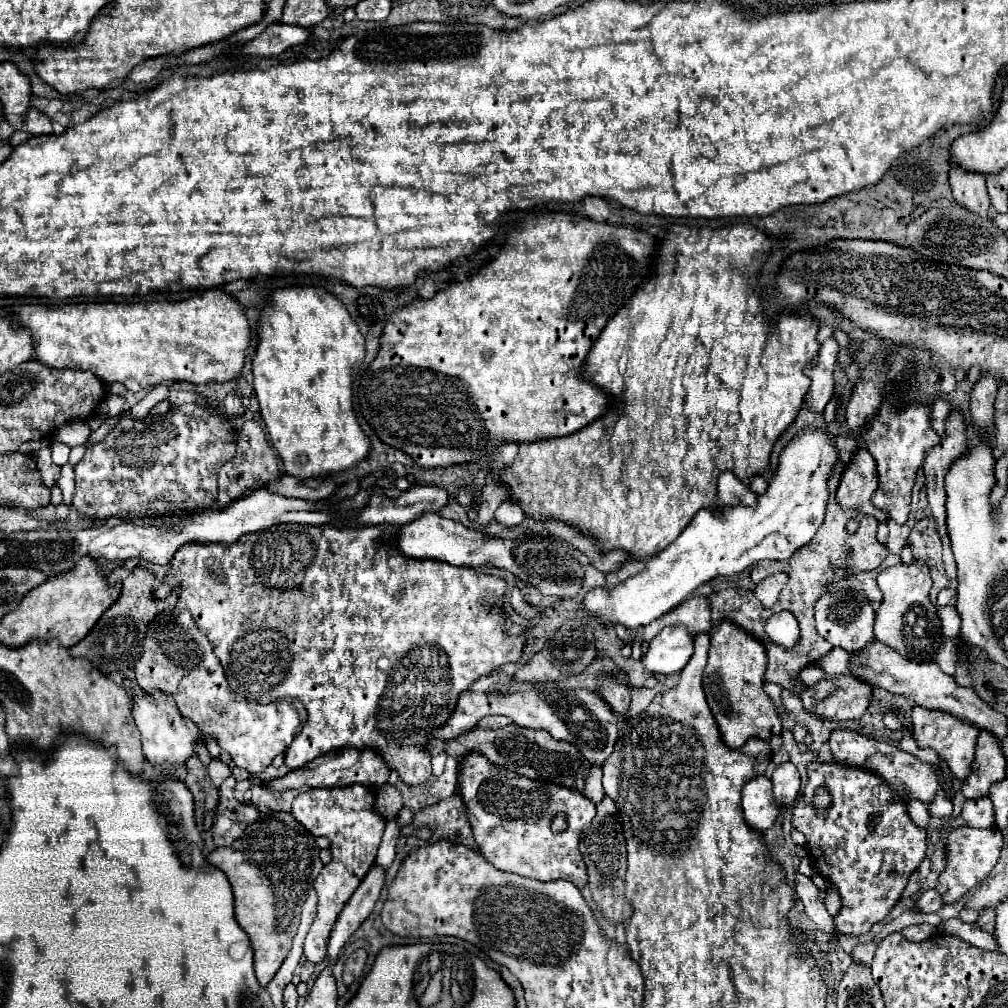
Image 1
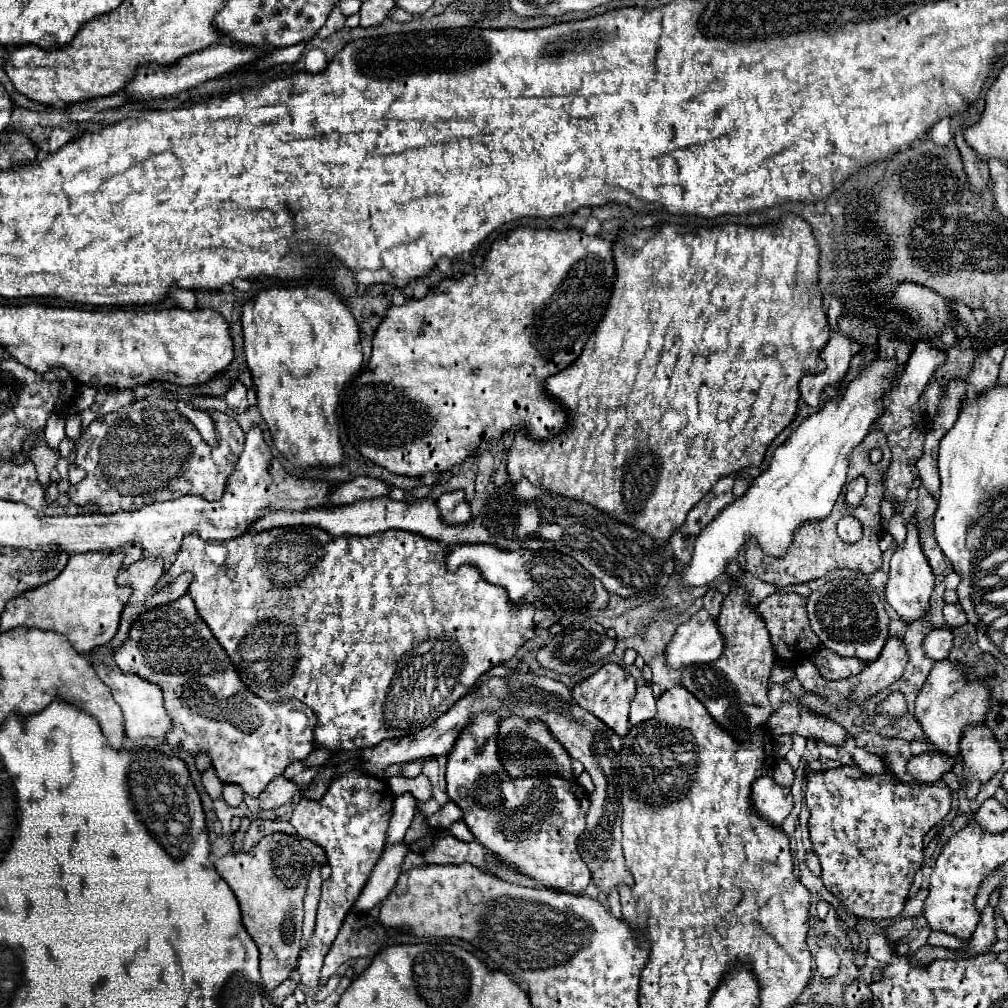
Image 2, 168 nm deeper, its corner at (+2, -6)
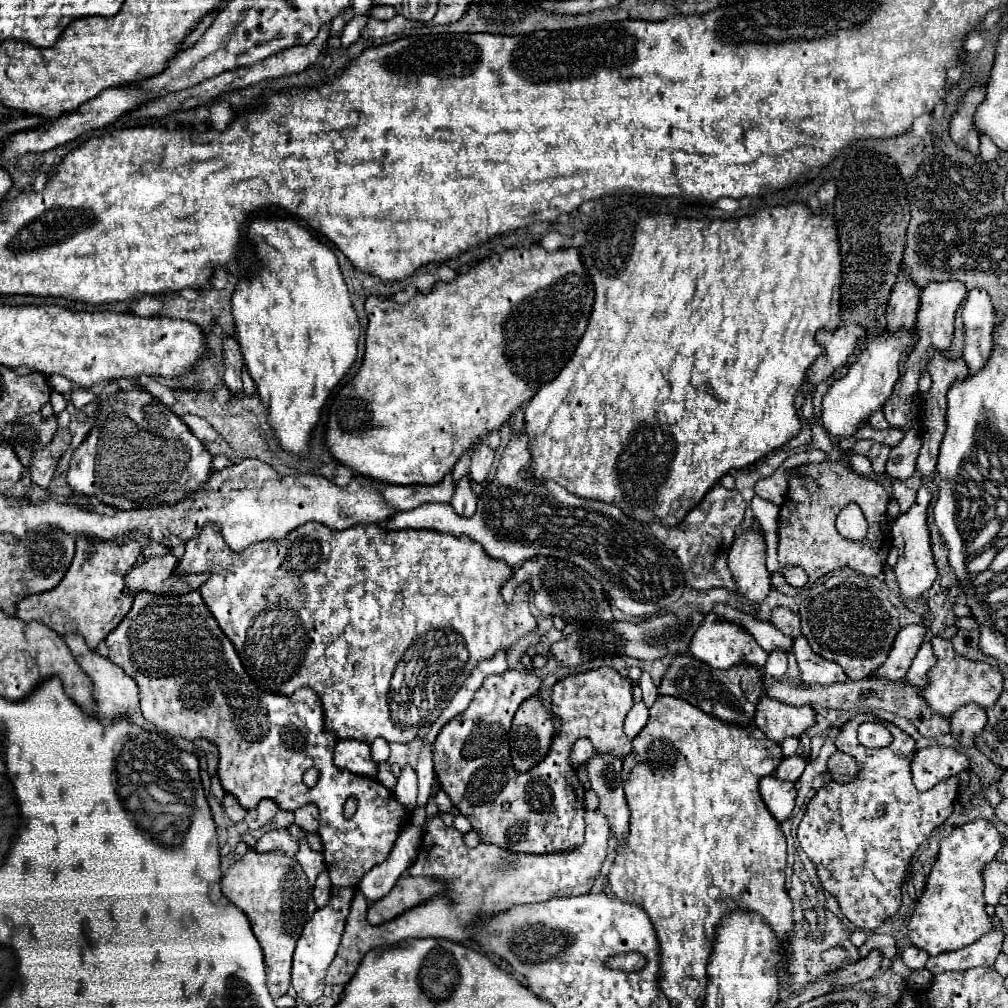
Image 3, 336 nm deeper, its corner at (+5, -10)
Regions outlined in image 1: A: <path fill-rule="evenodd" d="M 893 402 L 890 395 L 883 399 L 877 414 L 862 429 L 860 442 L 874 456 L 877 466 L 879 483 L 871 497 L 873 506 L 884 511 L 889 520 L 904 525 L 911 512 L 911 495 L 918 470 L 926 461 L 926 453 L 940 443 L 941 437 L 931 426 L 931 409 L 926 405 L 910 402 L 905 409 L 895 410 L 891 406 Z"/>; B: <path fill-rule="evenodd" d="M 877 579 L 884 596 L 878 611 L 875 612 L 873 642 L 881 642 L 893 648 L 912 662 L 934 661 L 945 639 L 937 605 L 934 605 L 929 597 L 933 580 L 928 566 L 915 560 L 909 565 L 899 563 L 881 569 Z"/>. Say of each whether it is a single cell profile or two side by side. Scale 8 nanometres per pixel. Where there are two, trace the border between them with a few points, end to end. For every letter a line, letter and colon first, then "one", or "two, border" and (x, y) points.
A: one
B: one

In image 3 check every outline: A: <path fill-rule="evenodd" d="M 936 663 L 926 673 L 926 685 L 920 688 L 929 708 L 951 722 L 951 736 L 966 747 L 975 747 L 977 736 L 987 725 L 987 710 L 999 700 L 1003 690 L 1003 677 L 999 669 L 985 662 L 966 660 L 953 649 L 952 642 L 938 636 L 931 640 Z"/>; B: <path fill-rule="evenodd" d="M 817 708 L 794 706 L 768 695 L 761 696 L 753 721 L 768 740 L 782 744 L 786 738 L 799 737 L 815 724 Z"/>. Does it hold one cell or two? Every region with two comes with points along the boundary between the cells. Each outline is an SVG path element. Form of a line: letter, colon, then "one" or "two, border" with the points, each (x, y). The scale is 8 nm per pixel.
A: two, border (986, 710), (980, 705), (966, 703), (949, 720)
B: one

